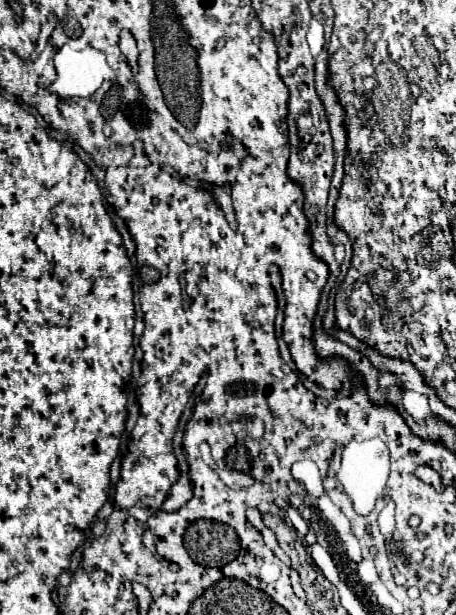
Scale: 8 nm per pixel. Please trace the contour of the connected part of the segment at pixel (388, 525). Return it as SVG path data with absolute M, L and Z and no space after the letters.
M393 501L388 502L386 508L380 512L378 524L386 541L392 540L395 529L395 503Z

